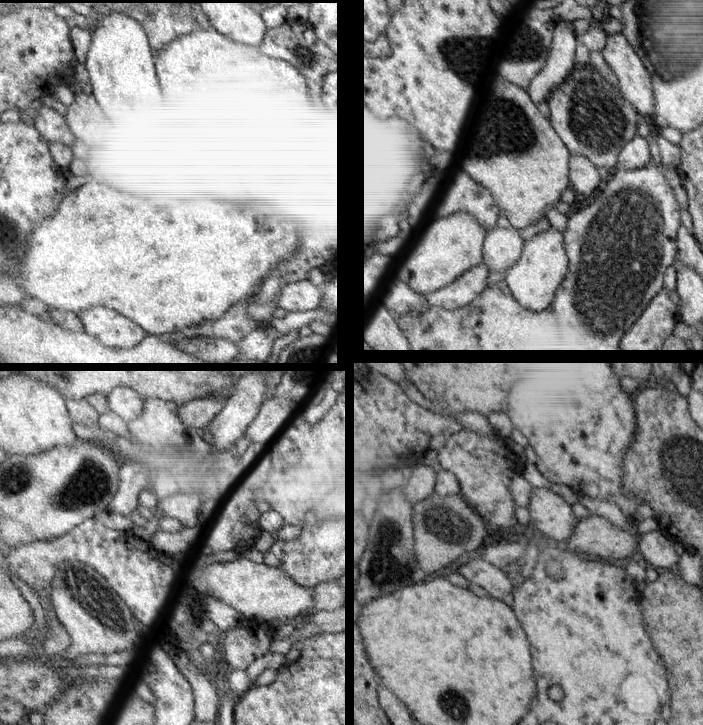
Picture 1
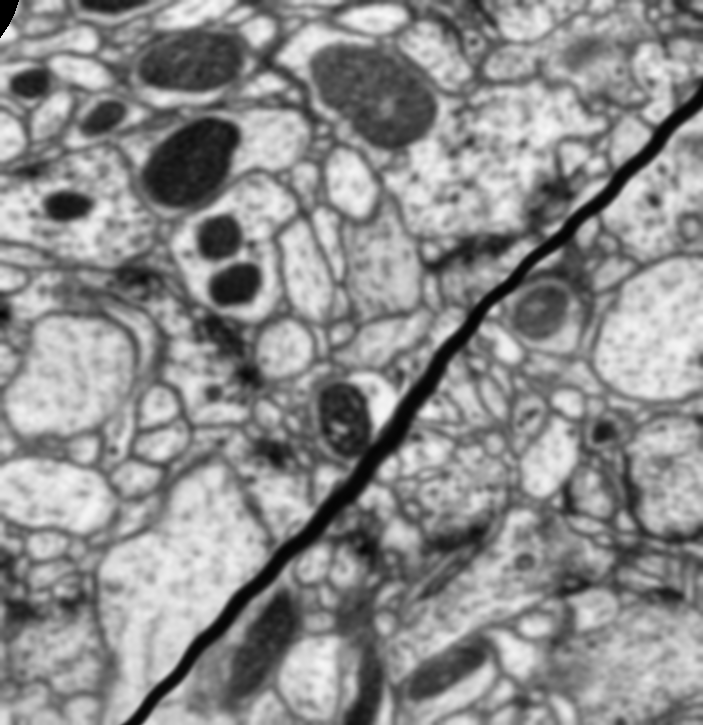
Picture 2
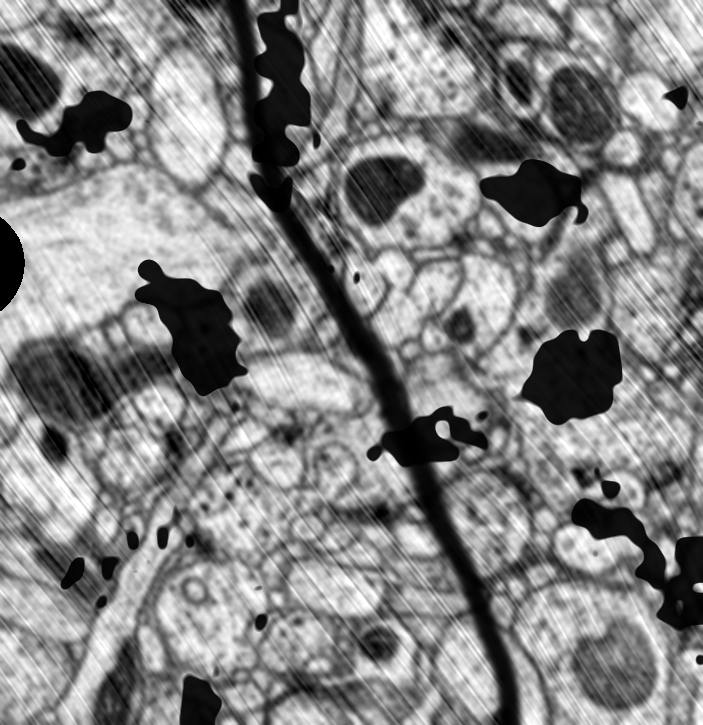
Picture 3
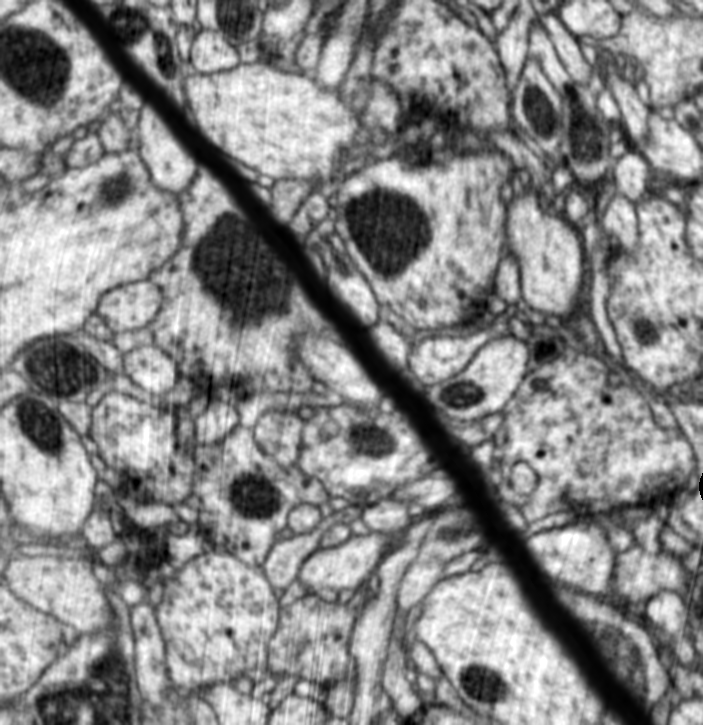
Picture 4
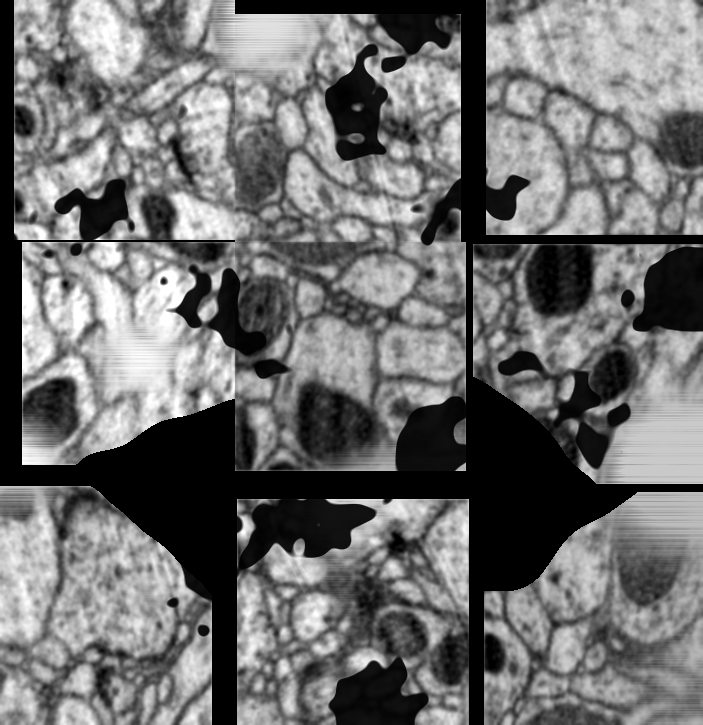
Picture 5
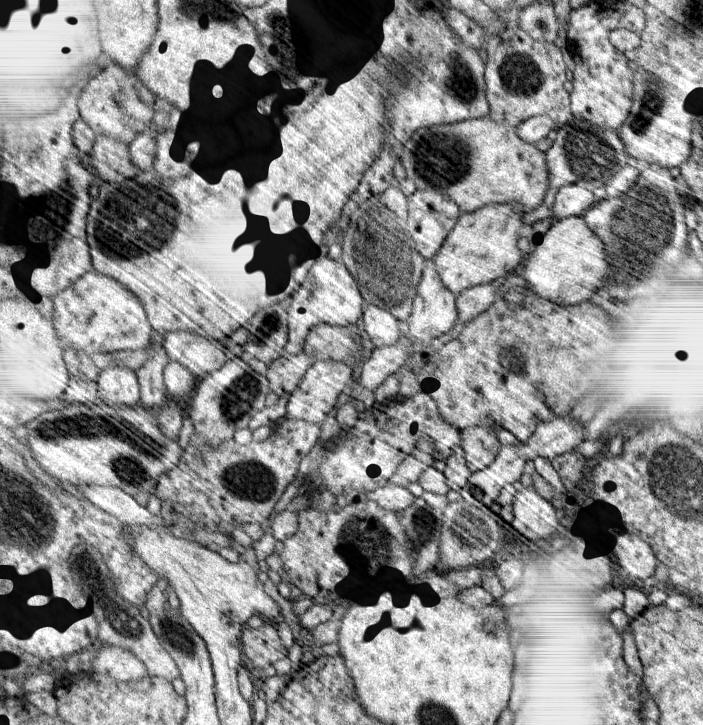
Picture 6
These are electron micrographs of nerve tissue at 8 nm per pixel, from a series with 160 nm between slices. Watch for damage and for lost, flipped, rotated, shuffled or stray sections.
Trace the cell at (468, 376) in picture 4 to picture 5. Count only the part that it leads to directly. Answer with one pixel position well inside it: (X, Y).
(381, 278)

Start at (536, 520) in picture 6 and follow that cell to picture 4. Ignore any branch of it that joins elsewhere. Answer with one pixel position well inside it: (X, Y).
(575, 553)

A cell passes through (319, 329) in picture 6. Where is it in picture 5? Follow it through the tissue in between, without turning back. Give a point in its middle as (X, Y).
(329, 147)

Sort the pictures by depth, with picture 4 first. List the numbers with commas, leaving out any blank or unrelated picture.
4, 3, 2, 1, 5, 6

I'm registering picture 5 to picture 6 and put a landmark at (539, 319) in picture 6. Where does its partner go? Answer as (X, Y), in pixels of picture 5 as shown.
(418, 263)

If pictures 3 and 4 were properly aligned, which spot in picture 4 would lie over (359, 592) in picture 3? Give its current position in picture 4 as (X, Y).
(347, 574)

